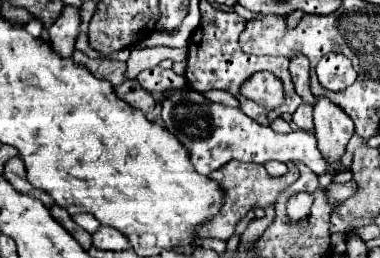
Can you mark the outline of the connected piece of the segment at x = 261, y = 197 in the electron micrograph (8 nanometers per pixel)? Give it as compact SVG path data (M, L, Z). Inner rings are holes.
M228 161L228 165L216 169L210 173L210 179L214 179L220 189L224 191L224 199L222 199L222 207L220 211L204 221L196 231L200 235L200 239L210 239L210 237L216 237L216 239L222 239L222 241L228 241L234 233L234 225L246 217L246 213L252 209L252 207L260 207L260 209L266 209L268 205L276 205L278 201L278 195L286 191L286 187L290 183L294 183L298 179L298 171L288 171L286 175L282 177L270 177L264 169L264 165L256 165L256 163L244 163L244 161Z

